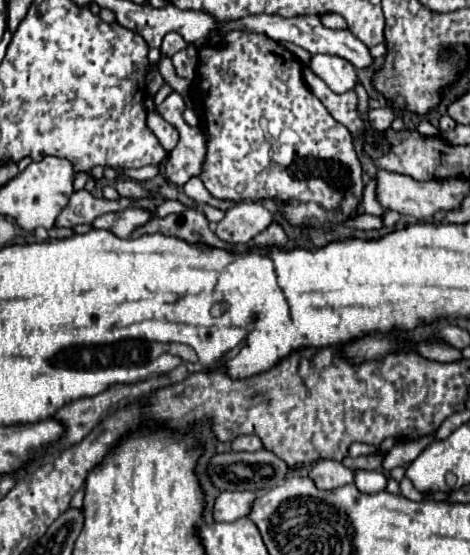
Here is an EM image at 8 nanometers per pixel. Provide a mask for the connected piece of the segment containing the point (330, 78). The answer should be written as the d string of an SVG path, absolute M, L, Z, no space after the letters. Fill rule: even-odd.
M316 54L316 56L310 58L308 66L336 94L344 94L344 92L356 88L356 82L358 82L356 70L348 60L344 60L340 56Z

